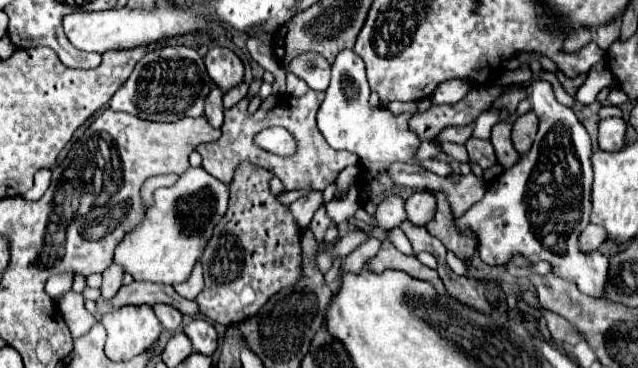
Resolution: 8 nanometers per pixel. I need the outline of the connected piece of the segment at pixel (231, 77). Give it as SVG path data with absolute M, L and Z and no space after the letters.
M212 47L206 53L204 61L206 61L206 69L208 69L212 81L224 93L244 81L244 65L238 59L238 55L234 55L230 49L226 49L226 47Z

